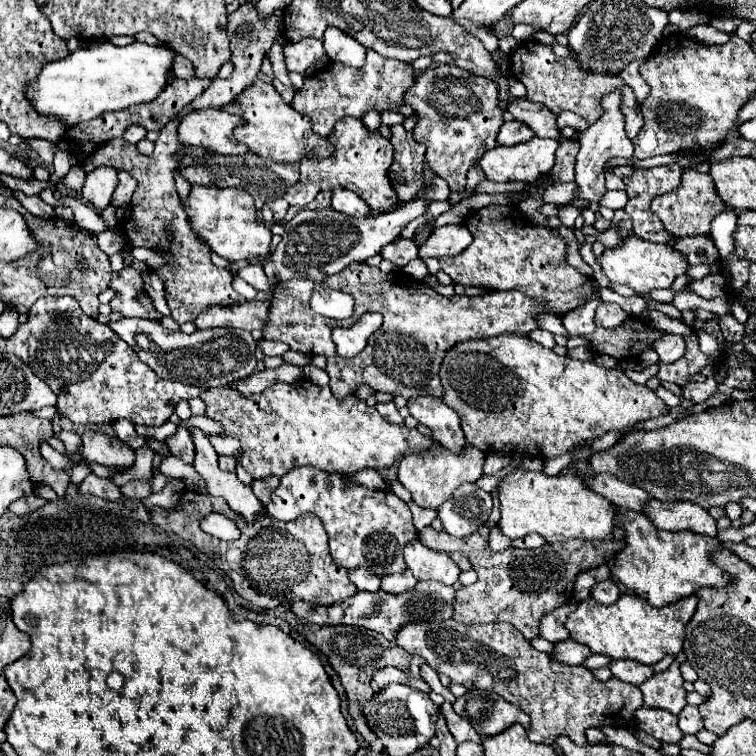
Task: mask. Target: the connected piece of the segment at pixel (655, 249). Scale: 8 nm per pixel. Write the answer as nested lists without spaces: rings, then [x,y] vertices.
[[[634,234],[628,236],[628,240],[624,240],[624,244],[618,244],[616,248],[606,248],[598,256],[598,264],[612,286],[624,284],[638,294],[648,294],[656,288],[670,288],[672,282],[678,276],[686,274],[686,270],[688,270],[688,262],[684,260],[684,256],[680,252],[676,252],[674,248],[670,248],[666,244],[652,244],[648,240],[640,240]]]

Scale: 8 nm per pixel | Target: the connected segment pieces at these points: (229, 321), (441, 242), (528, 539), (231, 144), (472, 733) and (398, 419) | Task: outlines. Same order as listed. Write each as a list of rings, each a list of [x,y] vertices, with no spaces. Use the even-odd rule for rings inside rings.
[[[258,292],[252,302],[232,304],[232,306],[208,306],[194,320],[196,328],[242,328],[242,330],[262,330],[268,318],[272,292]]]
[[[462,224],[434,228],[432,234],[428,236],[428,240],[420,246],[420,258],[456,256],[470,244],[472,244],[472,234]]]
[[[528,534],[528,536],[512,540],[514,548],[538,548],[542,544],[546,544],[546,540],[542,536],[536,536],[536,534]]]
[[[208,108],[200,112],[188,112],[178,122],[178,140],[182,144],[204,146],[216,154],[240,156],[248,154],[248,148],[232,138],[232,128],[242,124],[242,120],[224,110]]]
[[[444,702],[440,706],[440,712],[444,714],[446,722],[448,722],[448,728],[452,732],[452,736],[456,738],[456,742],[466,742],[466,740],[472,740],[472,742],[482,742],[482,738],[476,734],[476,730],[472,728],[472,724],[468,724],[464,720],[464,716],[458,716],[452,708],[450,702]]]
[[[378,402],[376,404],[376,410],[382,414],[382,418],[386,418],[388,422],[392,422],[392,424],[404,424],[404,418],[398,414],[398,408],[396,408],[396,404],[394,402]]]

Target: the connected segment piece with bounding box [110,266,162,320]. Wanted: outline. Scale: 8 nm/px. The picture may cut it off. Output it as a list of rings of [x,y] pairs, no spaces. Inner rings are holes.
[[[126,266],[120,272],[112,274],[110,288],[116,290],[116,298],[110,302],[114,312],[120,312],[122,316],[140,316],[140,318],[150,318],[150,320],[162,318],[160,312],[146,312],[136,302],[136,294],[142,292],[142,276],[132,266]]]

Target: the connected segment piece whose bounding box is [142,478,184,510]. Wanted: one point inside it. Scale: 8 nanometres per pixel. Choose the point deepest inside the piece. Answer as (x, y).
(169, 496)

